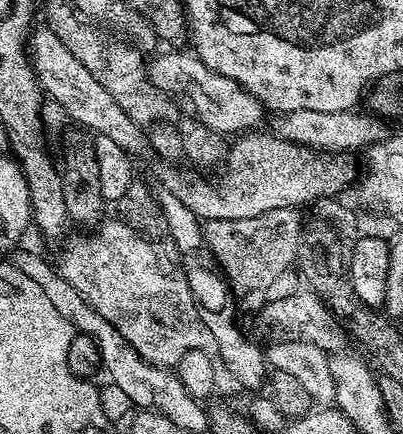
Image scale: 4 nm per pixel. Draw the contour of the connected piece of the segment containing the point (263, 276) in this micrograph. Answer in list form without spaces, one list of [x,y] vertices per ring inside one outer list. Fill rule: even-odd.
[[[292,208],[238,220],[204,223],[204,245],[236,295],[264,292],[275,279],[292,269],[302,246],[303,216],[301,220],[300,214],[298,209]]]

